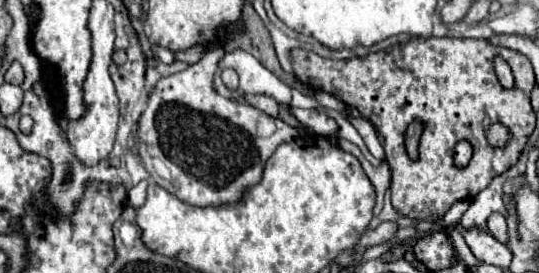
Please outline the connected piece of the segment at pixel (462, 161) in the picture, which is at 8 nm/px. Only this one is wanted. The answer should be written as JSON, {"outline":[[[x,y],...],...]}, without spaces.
{"outline":[[[459,141],[457,147],[455,147],[455,163],[459,165],[467,165],[469,159],[471,159],[471,153],[473,153],[473,147],[469,145],[469,141]]]}

